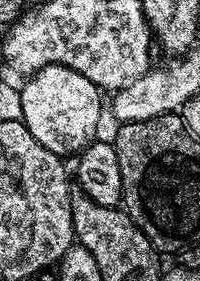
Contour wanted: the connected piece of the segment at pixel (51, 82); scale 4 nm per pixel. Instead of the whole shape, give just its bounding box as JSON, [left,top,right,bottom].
[21,66,103,158]

